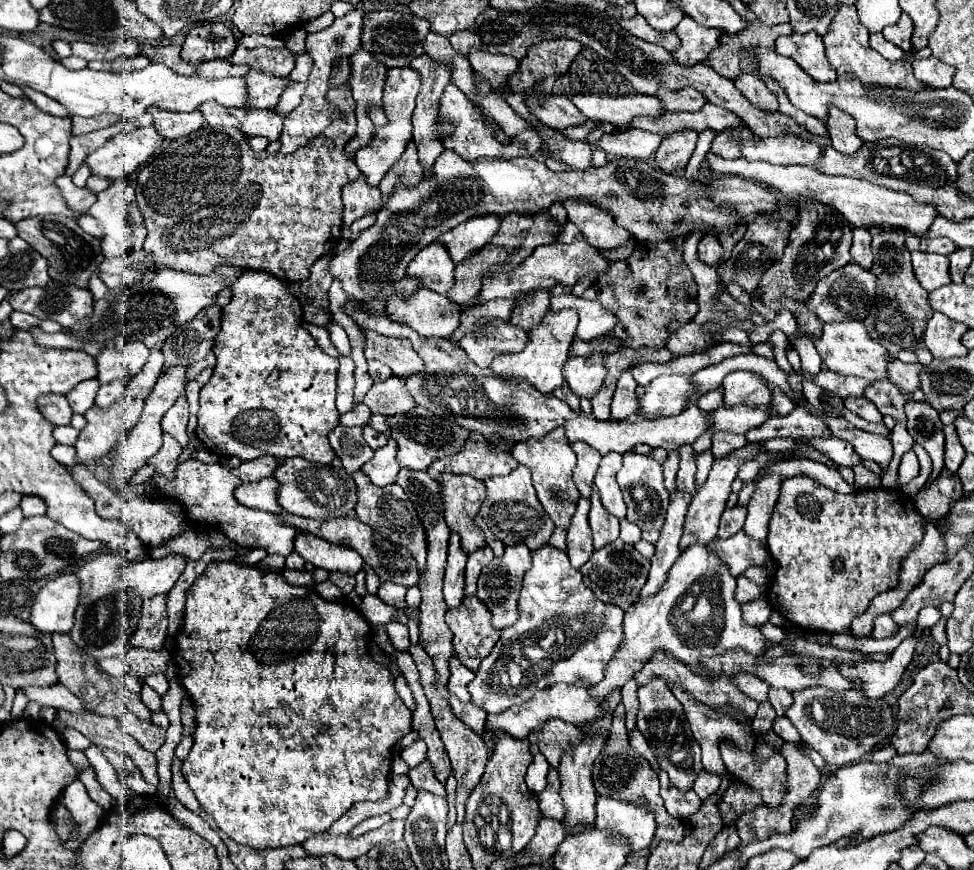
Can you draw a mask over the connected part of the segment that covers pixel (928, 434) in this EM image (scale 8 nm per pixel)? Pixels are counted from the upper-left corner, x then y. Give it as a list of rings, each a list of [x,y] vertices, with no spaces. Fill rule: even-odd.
[[[907,402],[905,414],[907,414],[907,430],[913,436],[913,440],[929,452],[933,460],[931,478],[937,478],[943,468],[943,442],[945,442],[939,414],[927,402]]]

